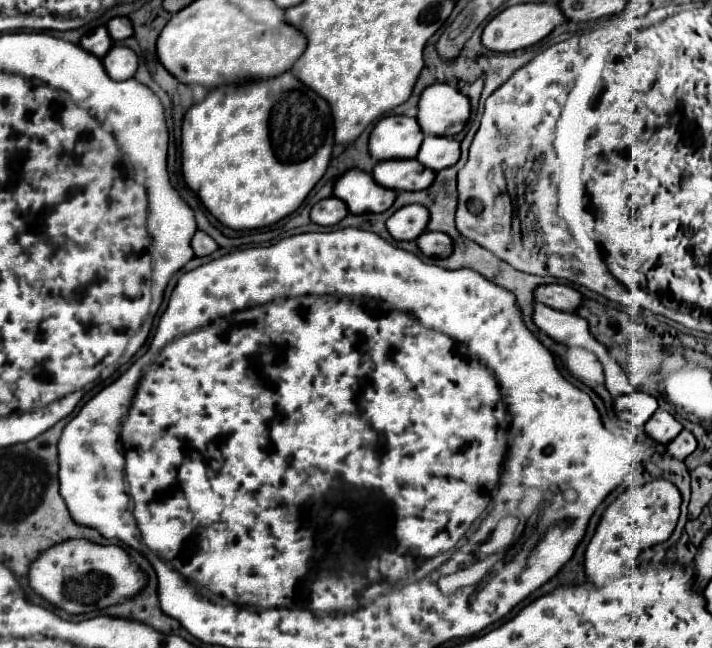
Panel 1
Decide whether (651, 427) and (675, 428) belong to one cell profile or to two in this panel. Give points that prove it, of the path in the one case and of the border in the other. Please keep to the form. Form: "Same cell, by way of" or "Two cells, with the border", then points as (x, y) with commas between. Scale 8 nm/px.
Same cell, by way of (665, 423)

